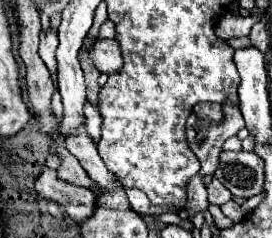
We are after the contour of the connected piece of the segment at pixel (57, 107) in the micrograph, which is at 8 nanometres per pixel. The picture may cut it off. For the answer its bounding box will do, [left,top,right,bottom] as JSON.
[51,89,63,133]

